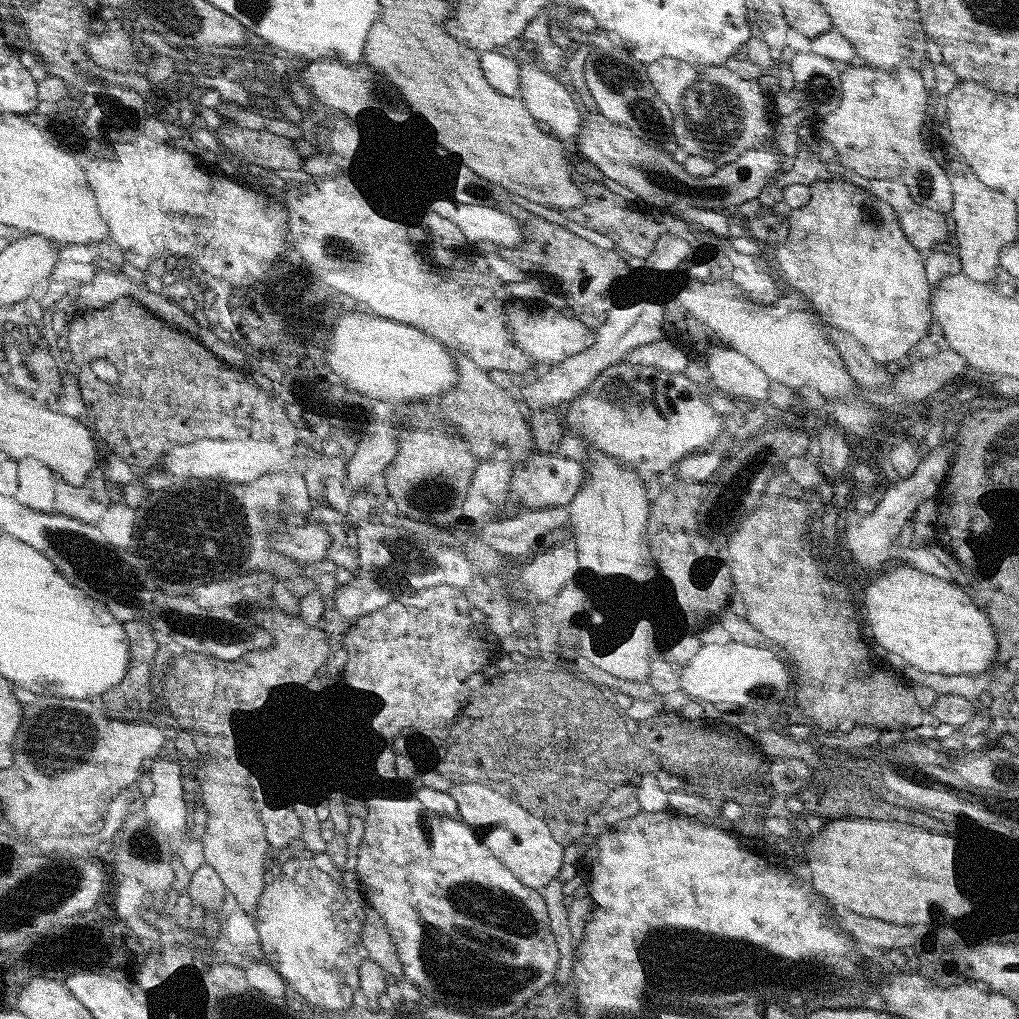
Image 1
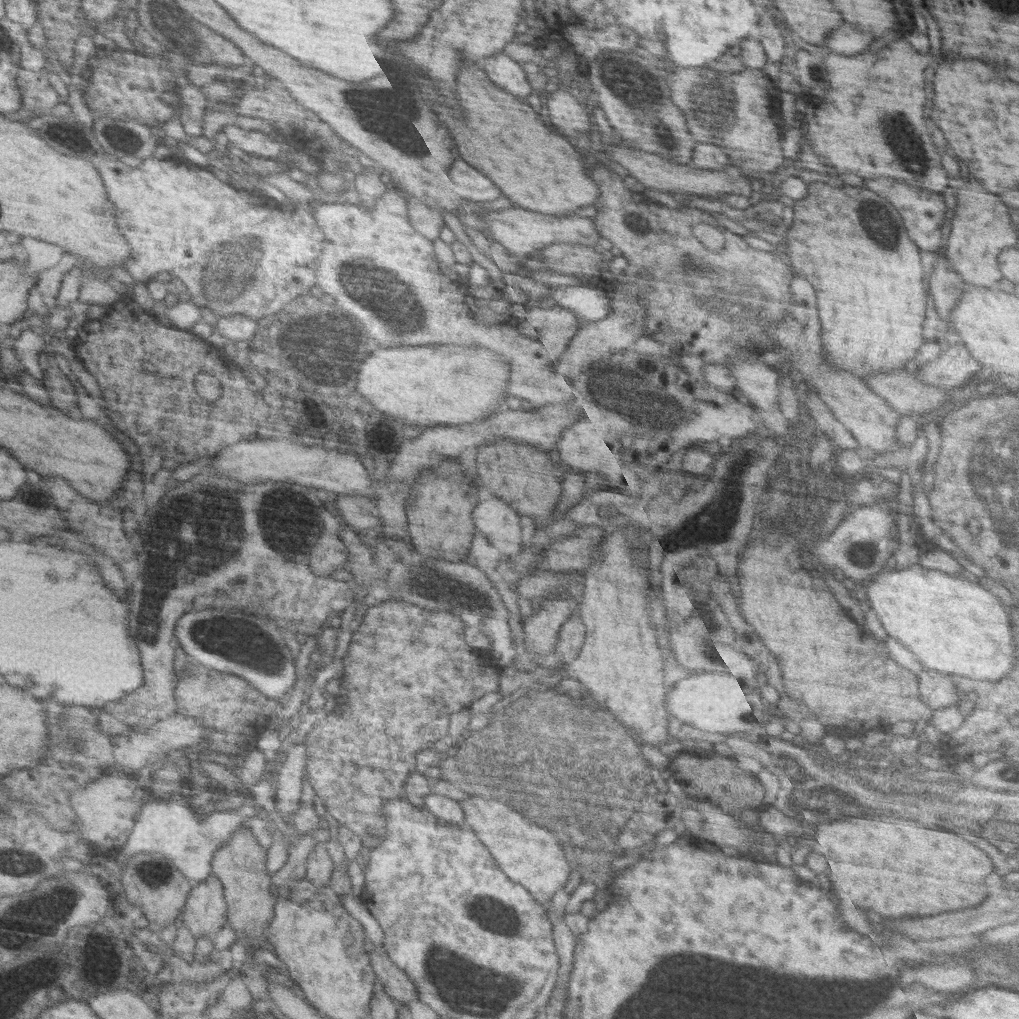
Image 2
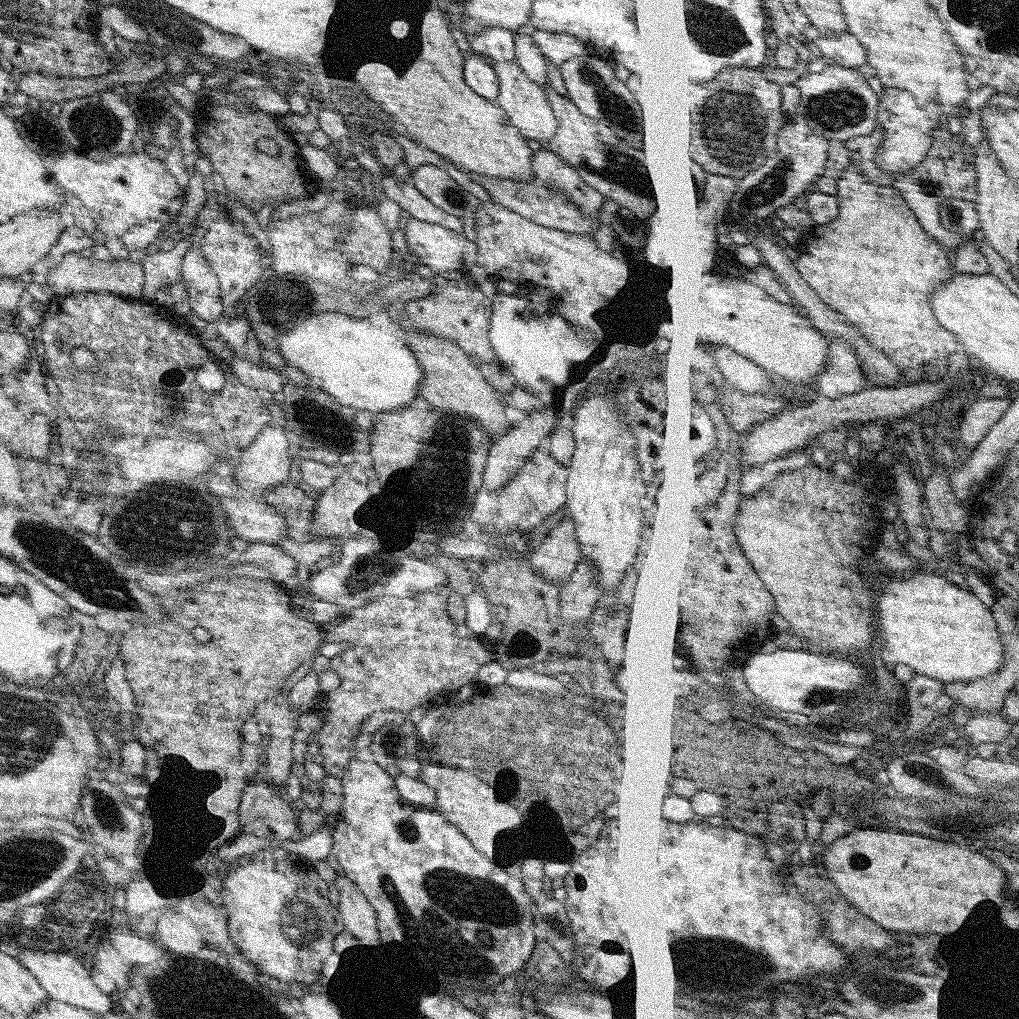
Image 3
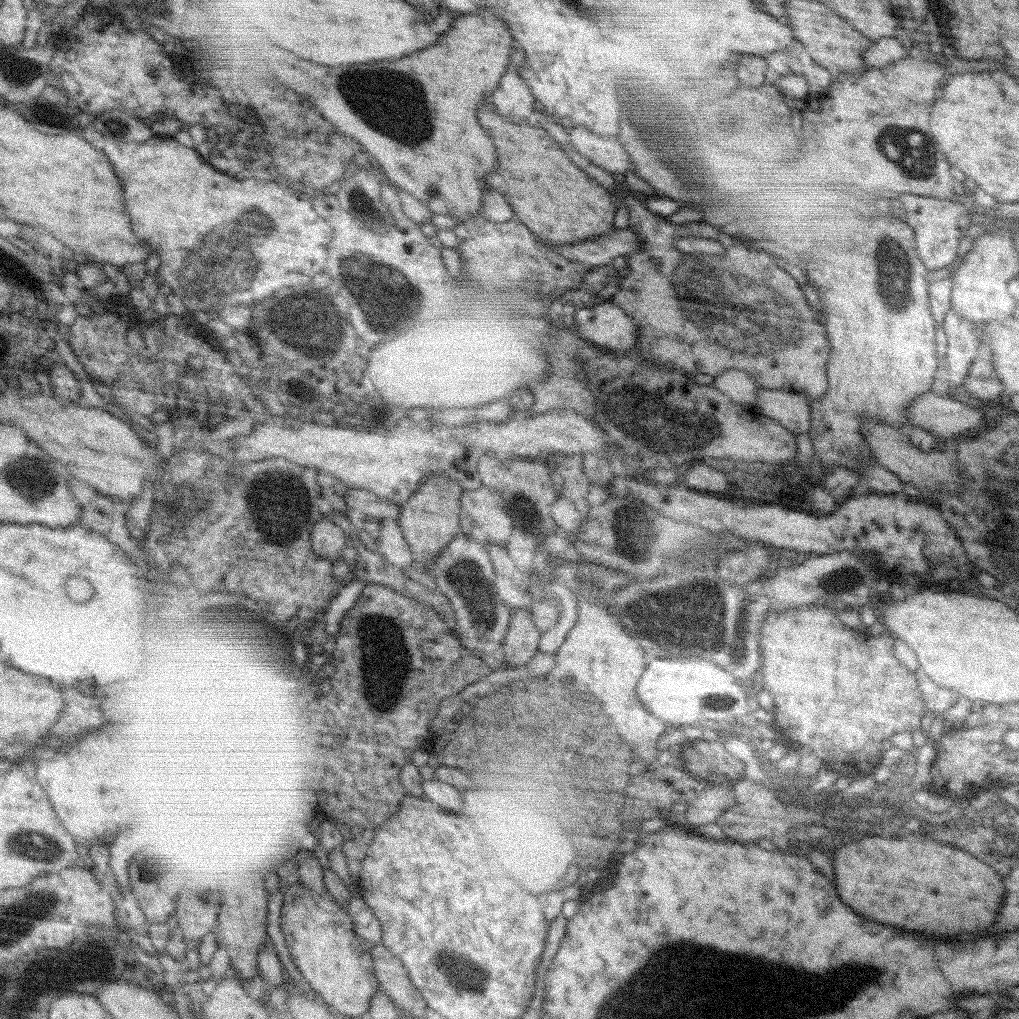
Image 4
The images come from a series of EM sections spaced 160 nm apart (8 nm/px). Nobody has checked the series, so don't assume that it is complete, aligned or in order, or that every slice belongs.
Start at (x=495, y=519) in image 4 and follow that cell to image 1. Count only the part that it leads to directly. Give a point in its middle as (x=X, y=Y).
(x=492, y=479)

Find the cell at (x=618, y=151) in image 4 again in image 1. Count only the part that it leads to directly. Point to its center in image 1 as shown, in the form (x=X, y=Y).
(x=546, y=97)

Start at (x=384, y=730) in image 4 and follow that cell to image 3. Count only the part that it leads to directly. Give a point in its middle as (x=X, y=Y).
(x=405, y=654)

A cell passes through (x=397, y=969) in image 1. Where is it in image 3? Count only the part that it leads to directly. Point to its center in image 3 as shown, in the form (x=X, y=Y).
(x=360, y=919)

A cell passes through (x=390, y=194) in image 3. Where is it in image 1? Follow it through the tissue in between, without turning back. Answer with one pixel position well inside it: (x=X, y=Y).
(x=478, y=223)

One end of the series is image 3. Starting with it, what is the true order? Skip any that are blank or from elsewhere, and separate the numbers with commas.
3, 1, 2, 4

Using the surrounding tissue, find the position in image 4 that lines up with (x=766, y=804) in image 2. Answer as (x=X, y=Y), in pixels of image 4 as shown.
(x=757, y=788)

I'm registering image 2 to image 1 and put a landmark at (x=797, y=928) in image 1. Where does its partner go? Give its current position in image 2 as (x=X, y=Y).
(x=812, y=954)

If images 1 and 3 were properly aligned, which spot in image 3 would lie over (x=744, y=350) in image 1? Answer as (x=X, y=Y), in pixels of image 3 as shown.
(x=765, y=360)

